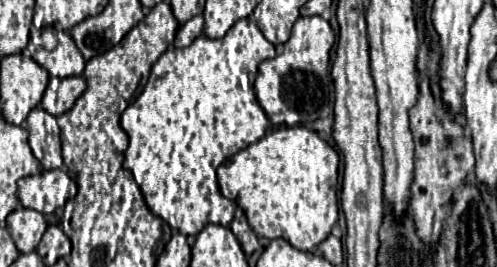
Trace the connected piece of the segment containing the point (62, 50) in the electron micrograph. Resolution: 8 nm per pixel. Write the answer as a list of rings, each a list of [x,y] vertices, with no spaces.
[[[56,31],[56,47],[52,51],[44,49],[42,45],[28,43],[28,51],[36,63],[40,63],[52,77],[72,77],[82,75],[84,59],[82,53],[76,49],[72,37],[66,31]]]

